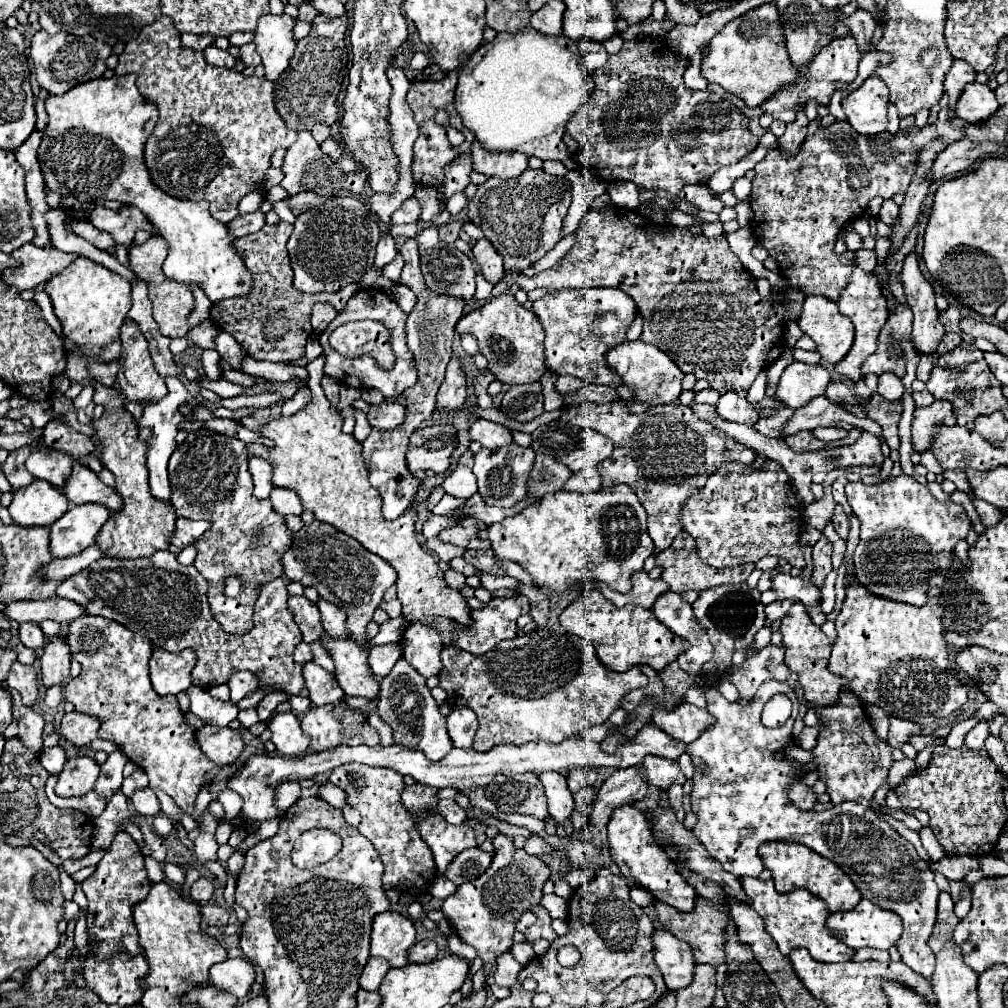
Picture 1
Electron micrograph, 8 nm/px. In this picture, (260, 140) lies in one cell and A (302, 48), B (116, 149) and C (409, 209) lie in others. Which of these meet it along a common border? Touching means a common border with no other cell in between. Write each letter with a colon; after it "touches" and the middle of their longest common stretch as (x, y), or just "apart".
A: touches (278, 112)
B: touches (144, 154)
C: apart

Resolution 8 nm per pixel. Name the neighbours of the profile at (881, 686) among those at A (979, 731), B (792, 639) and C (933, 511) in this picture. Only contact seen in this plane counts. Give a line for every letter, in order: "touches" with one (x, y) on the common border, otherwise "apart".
A: apart
B: touches (829, 669)
C: touches (886, 597)

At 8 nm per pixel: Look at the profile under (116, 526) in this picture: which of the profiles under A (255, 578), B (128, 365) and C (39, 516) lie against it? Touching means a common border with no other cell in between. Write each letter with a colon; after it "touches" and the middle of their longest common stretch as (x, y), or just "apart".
A: touches (173, 508)
B: touches (120, 390)
C: apart

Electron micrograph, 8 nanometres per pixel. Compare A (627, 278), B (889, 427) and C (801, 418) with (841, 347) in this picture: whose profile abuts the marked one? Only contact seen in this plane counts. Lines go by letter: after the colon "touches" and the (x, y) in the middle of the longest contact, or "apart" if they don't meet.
A: touches (801, 307)
B: apart
C: apart

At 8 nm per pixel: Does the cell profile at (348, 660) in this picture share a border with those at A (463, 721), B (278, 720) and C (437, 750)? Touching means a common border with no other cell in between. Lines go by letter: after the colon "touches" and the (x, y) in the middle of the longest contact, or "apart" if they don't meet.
A: apart
B: apart
C: touches (379, 688)

